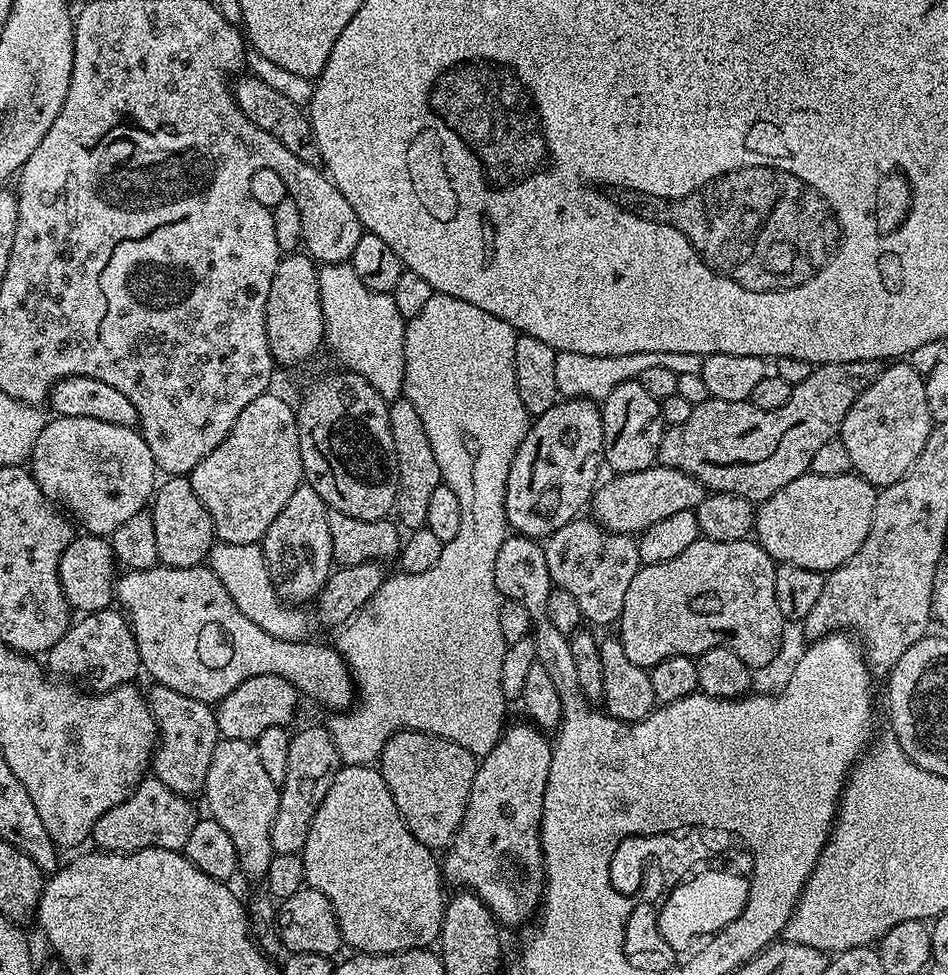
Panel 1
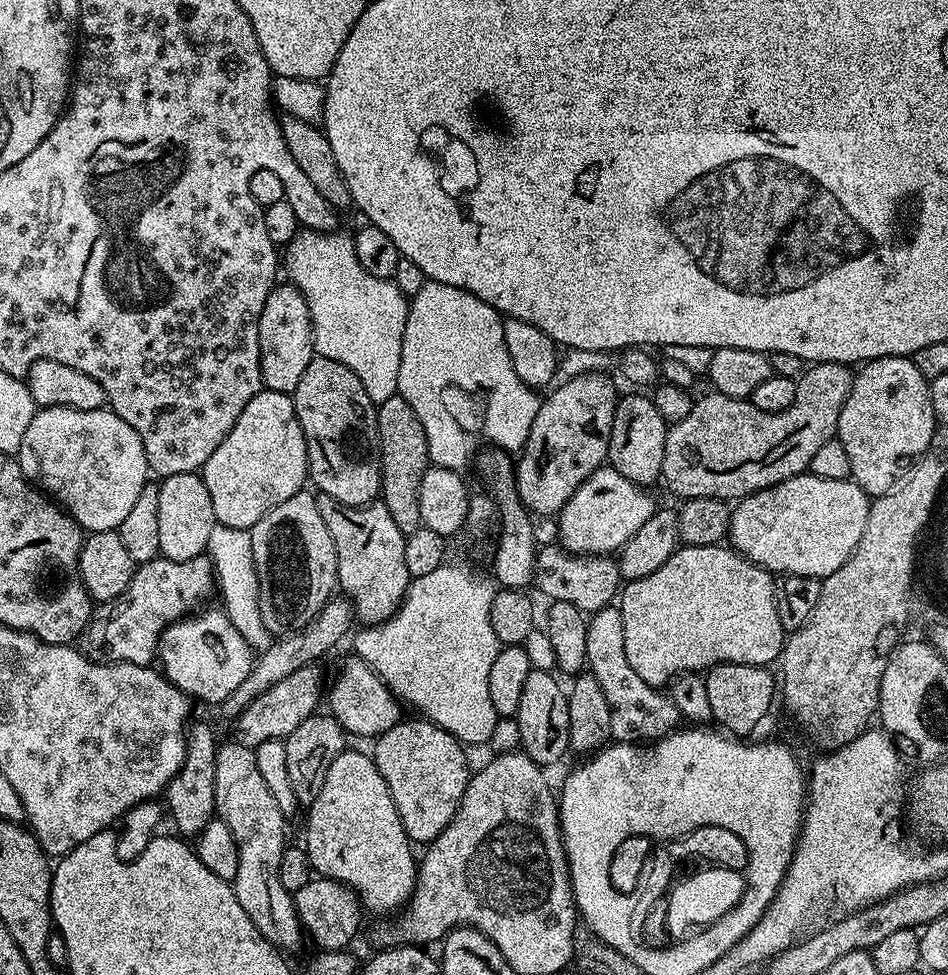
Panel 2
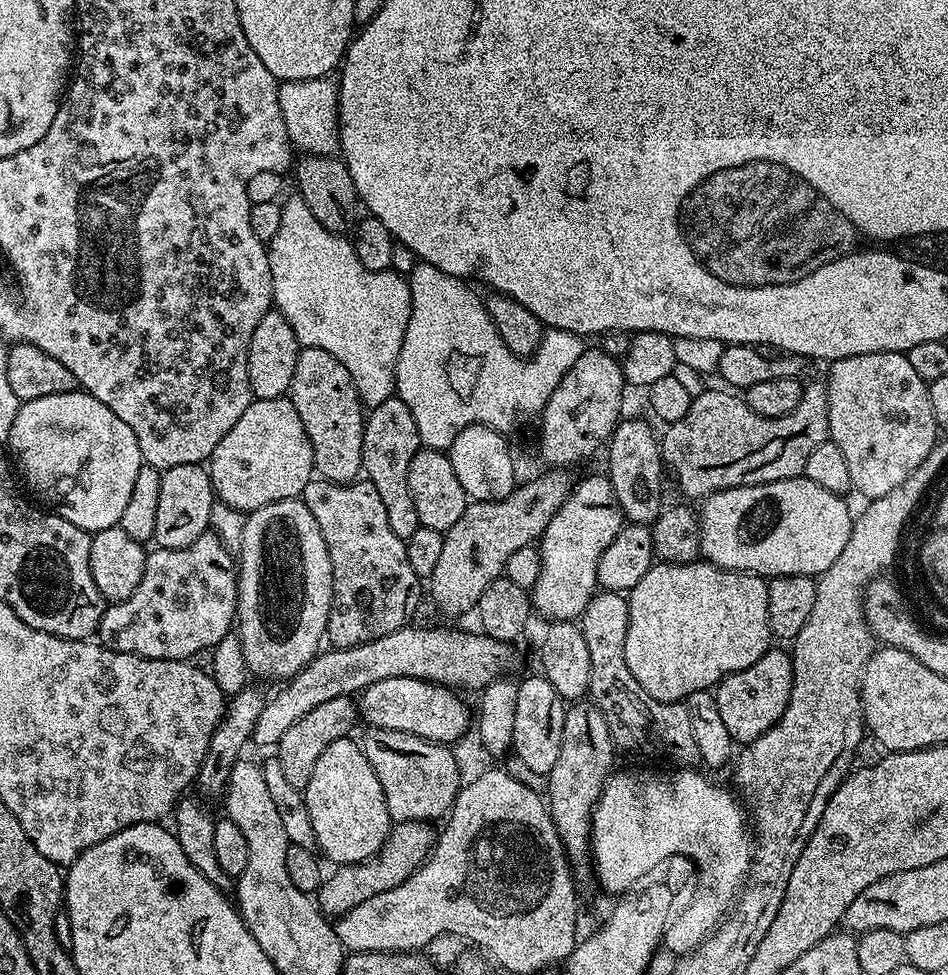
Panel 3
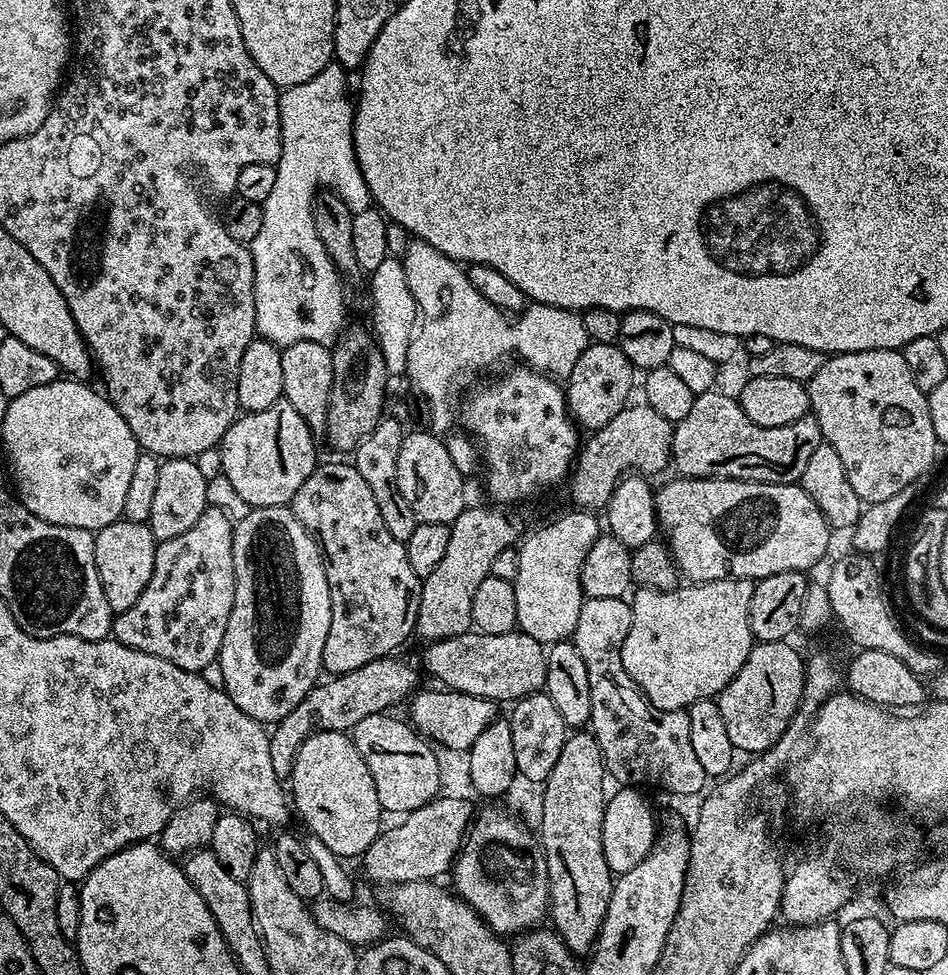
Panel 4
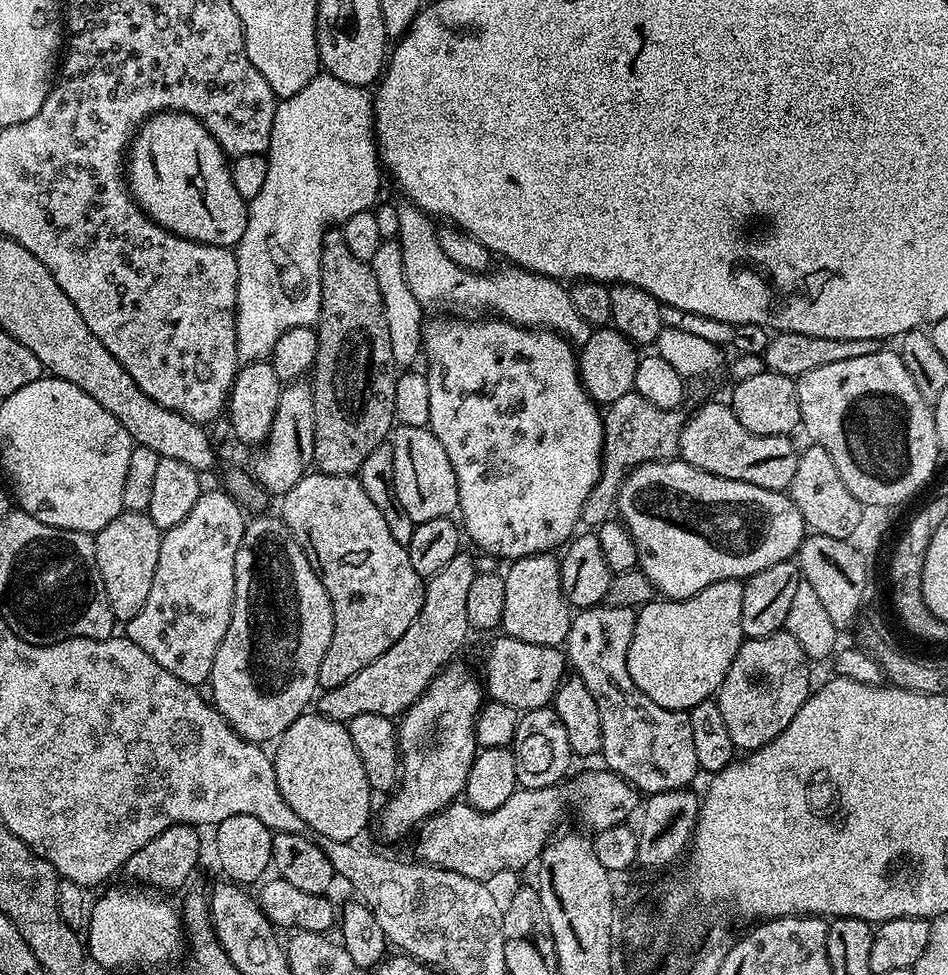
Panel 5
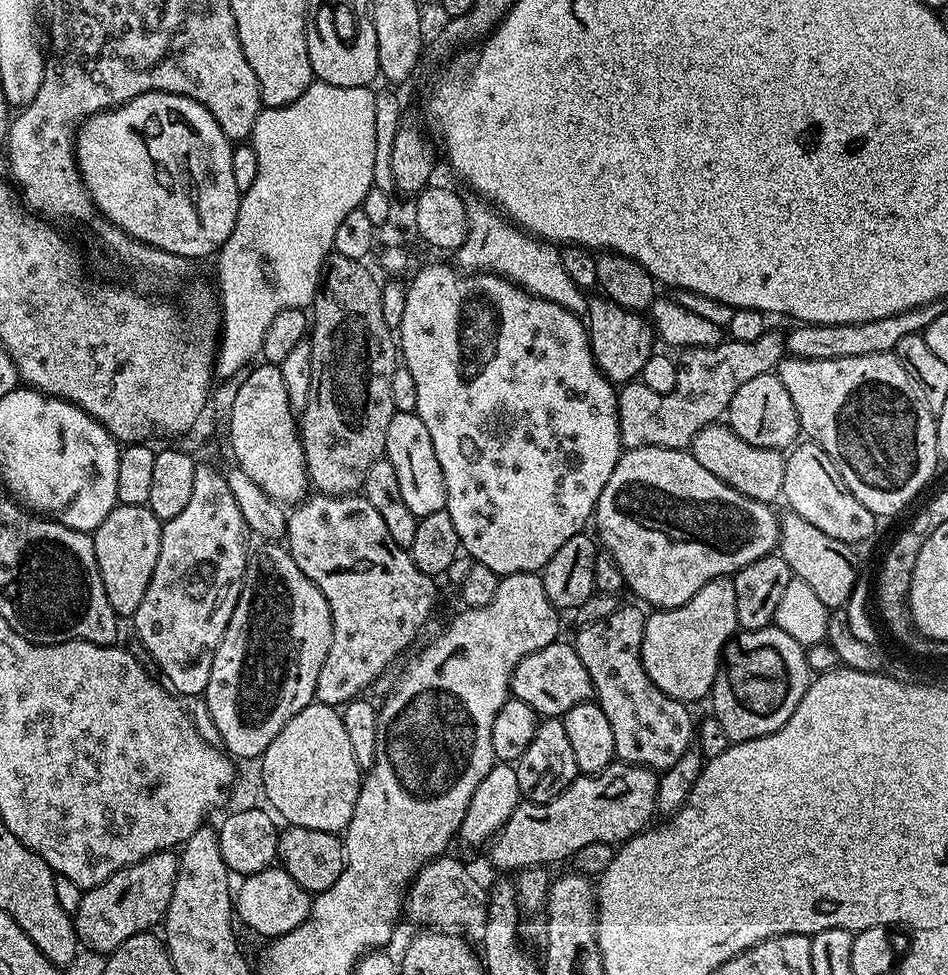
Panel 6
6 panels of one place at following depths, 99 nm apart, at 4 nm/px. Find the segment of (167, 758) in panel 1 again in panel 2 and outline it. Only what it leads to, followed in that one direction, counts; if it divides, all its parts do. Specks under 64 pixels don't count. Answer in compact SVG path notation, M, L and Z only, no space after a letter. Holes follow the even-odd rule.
M193 723L186 732L188 749L184 755L182 766L178 770L178 774L174 774L174 778L168 783L168 787L162 793L162 800L166 805L167 815L168 812L172 815L172 820L176 823L177 828L175 831L184 838L199 836L203 828L216 816L214 774L216 773L218 739L216 740L212 734L210 725L195 724ZM166 803L168 803L168 808Z

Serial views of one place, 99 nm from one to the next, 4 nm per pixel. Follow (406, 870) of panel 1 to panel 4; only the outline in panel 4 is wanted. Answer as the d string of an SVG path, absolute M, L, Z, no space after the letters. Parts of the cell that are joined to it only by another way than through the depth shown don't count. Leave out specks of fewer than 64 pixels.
M319 731L306 737L296 751L290 783L290 796L294 801L295 811L296 808L300 811L300 816L308 827L307 831L322 838L322 842L326 842L326 846L330 846L330 850L334 850L338 857L363 857L364 851L376 841L382 831L382 809L378 802L378 790L374 790L374 778L370 778L370 770L366 762L362 762L362 754L358 754L351 735L348 732Z

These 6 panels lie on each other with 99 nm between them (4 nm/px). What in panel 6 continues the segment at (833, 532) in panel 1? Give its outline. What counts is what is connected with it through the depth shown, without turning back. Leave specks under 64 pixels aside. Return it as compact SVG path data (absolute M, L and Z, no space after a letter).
M642 446L641 448L630 448L621 451L620 461L614 466L614 474L610 474L610 482L606 482L606 486L596 503L594 528L596 524L597 530L600 531L598 540L602 545L603 551L612 556L618 566L618 570L622 570L622 578L627 591L629 593L632 591L638 599L645 600L648 604L653 604L651 607L659 610L682 606L690 598L694 598L694 594L698 594L698 590L702 590L702 586L706 586L706 582L710 582L719 576L732 576L739 568L745 568L750 562L769 555L777 547L780 530L777 513L772 513L772 511L774 511L773 505L763 504L754 498L746 498L746 494L738 494L738 490L726 486L726 482L714 478L714 474L710 474L710 470L705 470L694 459L691 451L683 448Z

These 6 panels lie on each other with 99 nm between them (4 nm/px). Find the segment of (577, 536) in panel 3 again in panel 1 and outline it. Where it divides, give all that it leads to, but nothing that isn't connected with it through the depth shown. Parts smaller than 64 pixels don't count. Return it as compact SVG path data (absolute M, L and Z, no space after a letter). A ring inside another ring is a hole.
M653 466L648 469L616 474L592 493L590 516L609 532L639 534L654 522L678 514L678 510L695 510L704 501L706 489L690 474L677 468ZM601 487L601 488L600 488ZM592 508L592 512L591 512Z

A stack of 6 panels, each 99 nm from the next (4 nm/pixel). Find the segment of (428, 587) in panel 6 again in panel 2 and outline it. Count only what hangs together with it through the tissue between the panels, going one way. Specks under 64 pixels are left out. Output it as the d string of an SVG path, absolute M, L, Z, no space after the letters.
M320 494L316 497L316 505L334 542L336 583L339 591L347 596L348 603L352 605L353 617L364 626L382 624L389 620L407 596L410 583L406 570L404 532L398 530L394 518L390 518L390 510L386 510L383 502L355 508Z

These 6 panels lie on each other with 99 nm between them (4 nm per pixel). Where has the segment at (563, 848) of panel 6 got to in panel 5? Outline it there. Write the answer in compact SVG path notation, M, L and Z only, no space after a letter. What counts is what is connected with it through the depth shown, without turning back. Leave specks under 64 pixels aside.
M599 771L573 775L561 788L517 787L516 792L493 812L479 812L467 802L450 803L419 825L415 833L415 859L436 868L454 870L454 874L466 874L466 878L488 882L499 872L535 865L544 847L561 827L564 808L572 808L573 814L585 824L583 827L593 828L596 834L631 821L632 811L634 816L641 807L641 793L618 774Z

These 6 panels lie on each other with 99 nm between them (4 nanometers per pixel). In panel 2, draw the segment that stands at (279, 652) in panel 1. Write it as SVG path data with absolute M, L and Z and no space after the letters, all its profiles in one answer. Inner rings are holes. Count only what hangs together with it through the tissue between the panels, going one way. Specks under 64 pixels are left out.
M216 607L217 609L207 608L185 616L177 624L171 624L160 635L158 664L164 677L174 686L178 686L178 690L182 690L193 701L205 700L212 706L218 706L231 692L238 690L238 686L242 686L242 682L246 682L246 676L252 670L254 648L234 626L234 622L230 622L227 612L219 607ZM349 654L341 662L336 677L327 685L326 708L331 716L342 725L349 737L375 738L381 736L383 732L390 730L395 724L399 724L402 719L401 701L397 700L396 695L384 685L382 678L376 675L376 671L355 654Z

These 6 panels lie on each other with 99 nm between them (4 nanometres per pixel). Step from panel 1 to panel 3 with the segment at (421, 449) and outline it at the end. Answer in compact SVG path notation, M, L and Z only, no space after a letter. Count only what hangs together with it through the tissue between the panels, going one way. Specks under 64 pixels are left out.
M393 394L382 402L382 406L371 409L364 421L364 437L362 438L362 472L368 481L378 490L382 498L382 506L386 506L386 519L390 522L390 530L398 534L398 538L408 541L410 534L420 528L418 510L414 506L414 498L410 490L410 462L414 454L420 451L420 435L418 422L414 422L414 414L410 414L410 406Z

